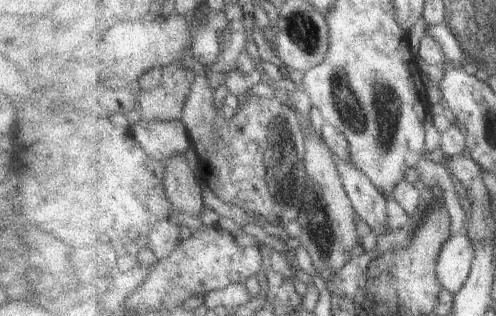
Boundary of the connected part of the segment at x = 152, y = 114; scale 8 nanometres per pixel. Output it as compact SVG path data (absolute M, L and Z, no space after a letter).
M181 63L169 64L164 70L165 82L162 86L154 90L143 88L138 92L140 110L136 114L142 114L142 117L137 117L139 120L181 120L192 82L198 75Z

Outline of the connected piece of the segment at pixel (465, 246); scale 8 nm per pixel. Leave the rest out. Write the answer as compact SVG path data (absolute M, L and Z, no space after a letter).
M465 230L452 235L446 242L440 260L438 260L438 273L444 289L458 294L472 274L477 252L474 241Z

